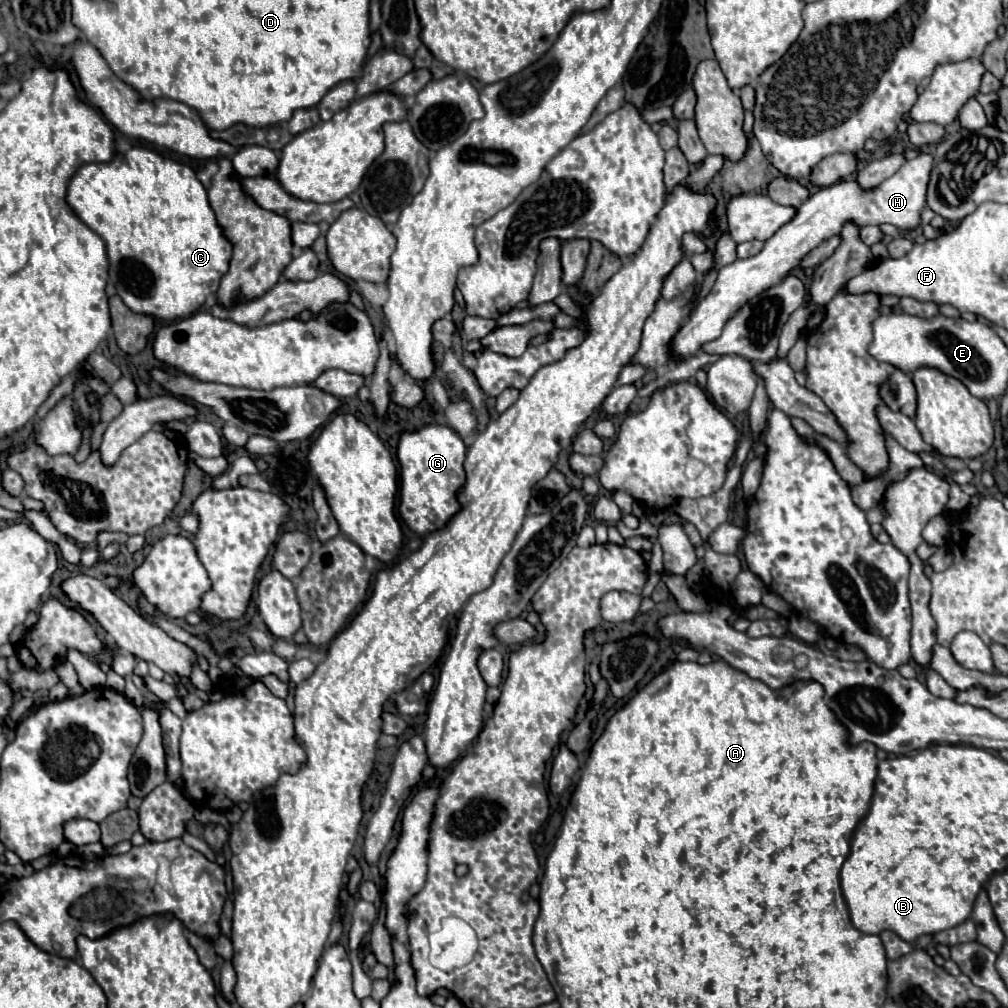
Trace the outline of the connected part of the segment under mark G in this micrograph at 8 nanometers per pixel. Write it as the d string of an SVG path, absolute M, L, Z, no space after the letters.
M427 424L415 432L403 432L397 446L397 460L401 466L399 514L403 522L421 536L427 534L431 526L443 526L443 522L459 510L455 494L465 478L465 446L461 438L449 426L439 424Z

